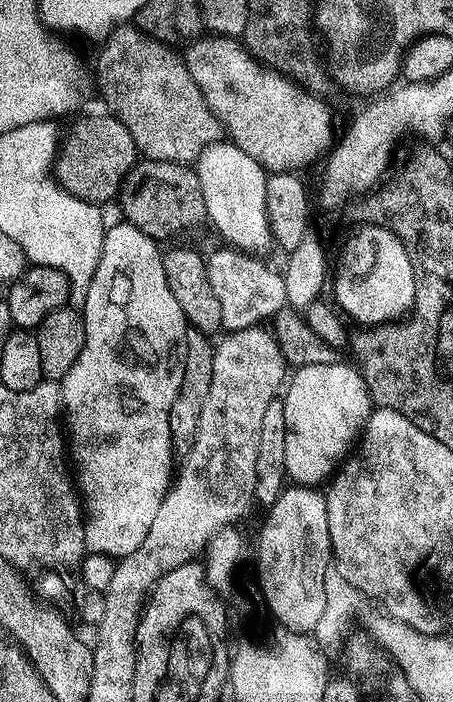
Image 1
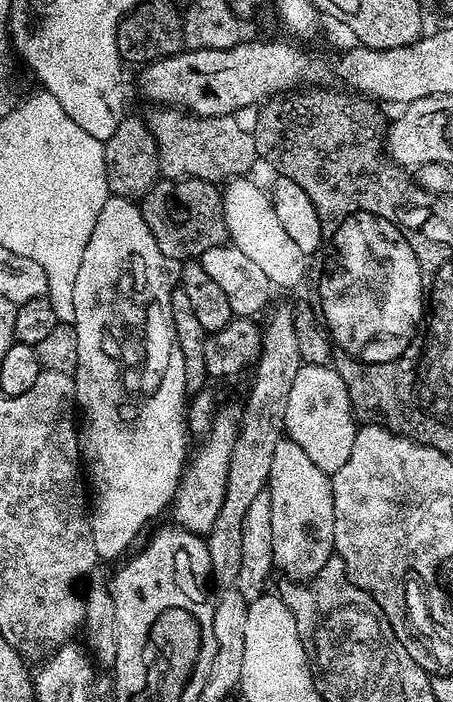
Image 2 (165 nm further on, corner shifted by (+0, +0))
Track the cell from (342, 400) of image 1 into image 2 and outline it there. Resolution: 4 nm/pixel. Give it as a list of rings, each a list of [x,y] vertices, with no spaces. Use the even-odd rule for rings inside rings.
[[[301,363],[294,377],[294,386],[290,389],[290,398],[286,401],[284,431],[287,439],[298,442],[318,470],[331,474],[342,470],[346,458],[350,458],[357,427],[358,421],[352,411],[346,382],[342,382],[335,367]]]

